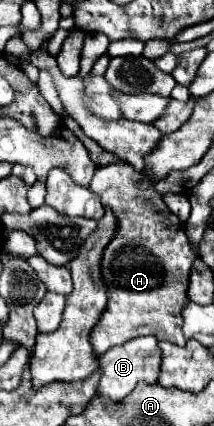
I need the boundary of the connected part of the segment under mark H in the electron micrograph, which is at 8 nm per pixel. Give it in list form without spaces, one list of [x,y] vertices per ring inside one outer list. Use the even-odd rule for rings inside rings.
[[[125,162],[107,164],[95,170],[95,176],[89,184],[89,188],[101,196],[101,204],[109,206],[117,218],[117,236],[113,236],[113,240],[105,248],[103,262],[101,262],[101,276],[105,278],[105,282],[109,282],[107,286],[109,302],[107,302],[105,314],[101,316],[101,322],[93,328],[93,334],[91,334],[93,352],[99,356],[111,346],[125,344],[127,340],[145,336],[145,334],[151,334],[157,340],[167,340],[177,346],[185,346],[185,338],[181,332],[181,324],[183,324],[181,310],[185,306],[183,302],[187,302],[187,278],[189,278],[189,270],[195,256],[189,248],[189,240],[185,236],[183,222],[179,220],[179,216],[175,216],[163,204],[161,194],[149,184],[149,180],[129,178],[129,172],[135,172],[135,170],[133,166]]]

